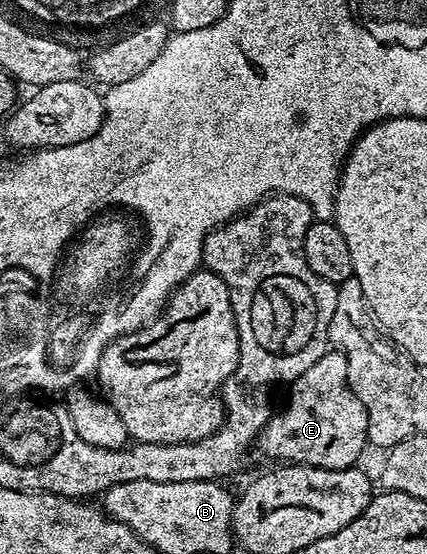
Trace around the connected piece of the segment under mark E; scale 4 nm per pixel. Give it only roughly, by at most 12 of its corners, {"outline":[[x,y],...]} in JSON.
{"outline":[[335,348],[290,383],[258,449],[349,470],[367,414]]}

